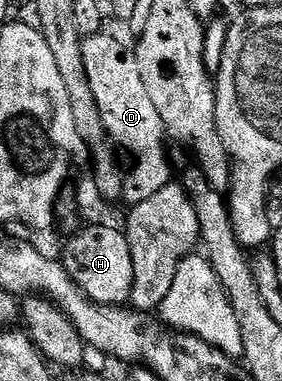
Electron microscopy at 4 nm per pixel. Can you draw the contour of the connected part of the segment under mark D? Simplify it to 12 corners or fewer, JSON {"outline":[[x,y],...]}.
{"outline":[[84,38],[88,83],[106,131],[136,158],[132,207],[172,182],[169,136],[136,52]]}

